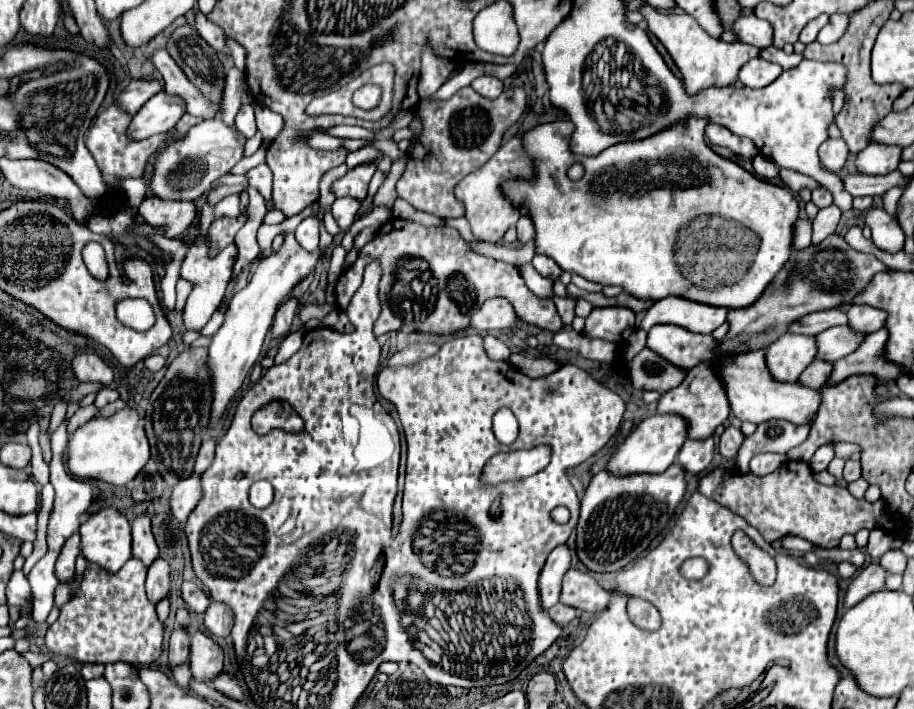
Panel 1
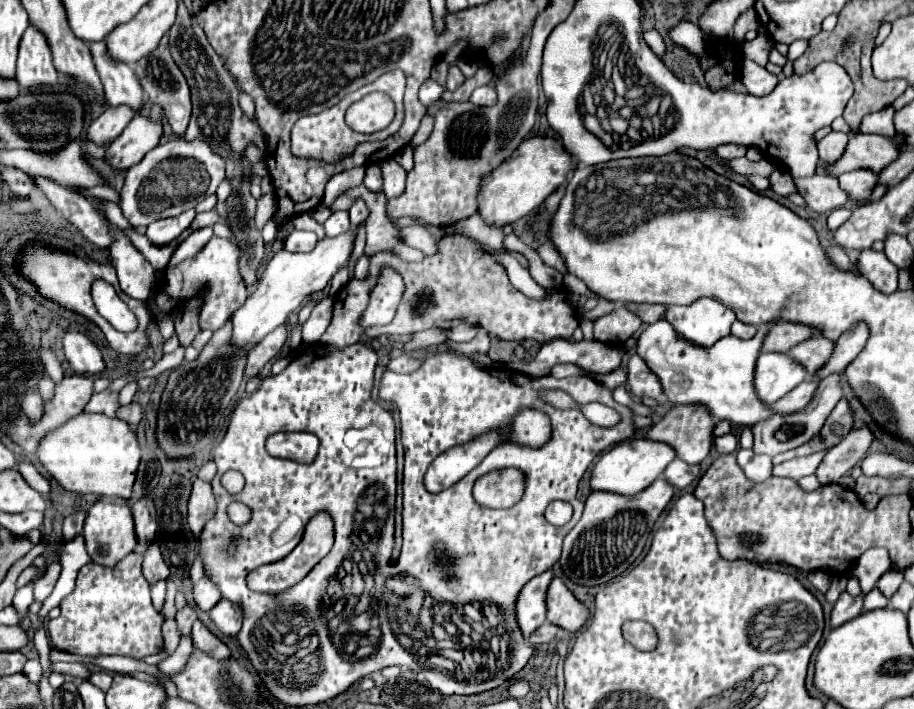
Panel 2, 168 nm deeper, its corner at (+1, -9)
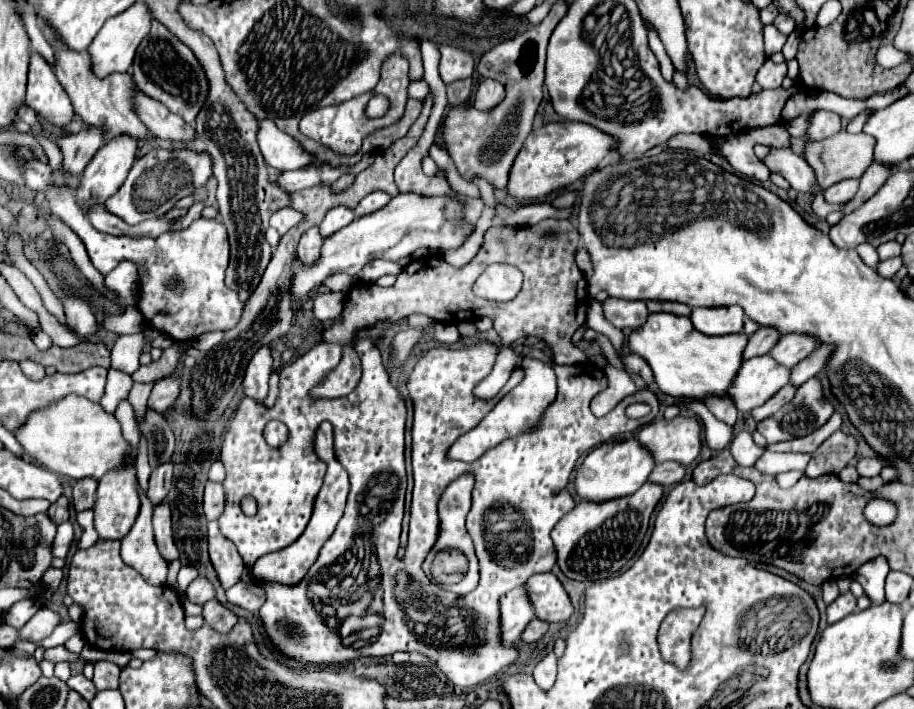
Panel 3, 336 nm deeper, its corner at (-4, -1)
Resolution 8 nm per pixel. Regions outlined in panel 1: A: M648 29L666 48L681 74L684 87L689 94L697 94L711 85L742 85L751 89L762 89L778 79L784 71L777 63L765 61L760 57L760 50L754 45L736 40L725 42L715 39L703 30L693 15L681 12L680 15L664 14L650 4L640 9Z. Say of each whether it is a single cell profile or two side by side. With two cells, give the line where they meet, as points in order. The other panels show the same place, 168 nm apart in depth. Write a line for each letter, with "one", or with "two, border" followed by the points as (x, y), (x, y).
A: two, border (759, 56), (749, 58), (740, 67), (737, 72), (738, 82)

